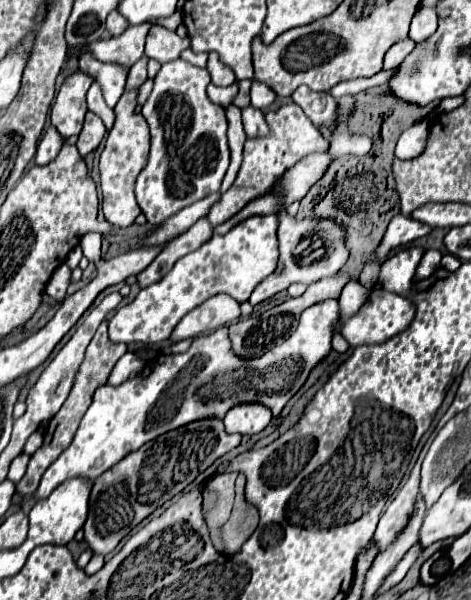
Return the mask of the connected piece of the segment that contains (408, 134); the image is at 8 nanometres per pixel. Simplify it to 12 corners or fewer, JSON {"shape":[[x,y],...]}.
{"shape":[[430,117],[406,129],[396,145],[398,159],[414,159],[426,147]]}

